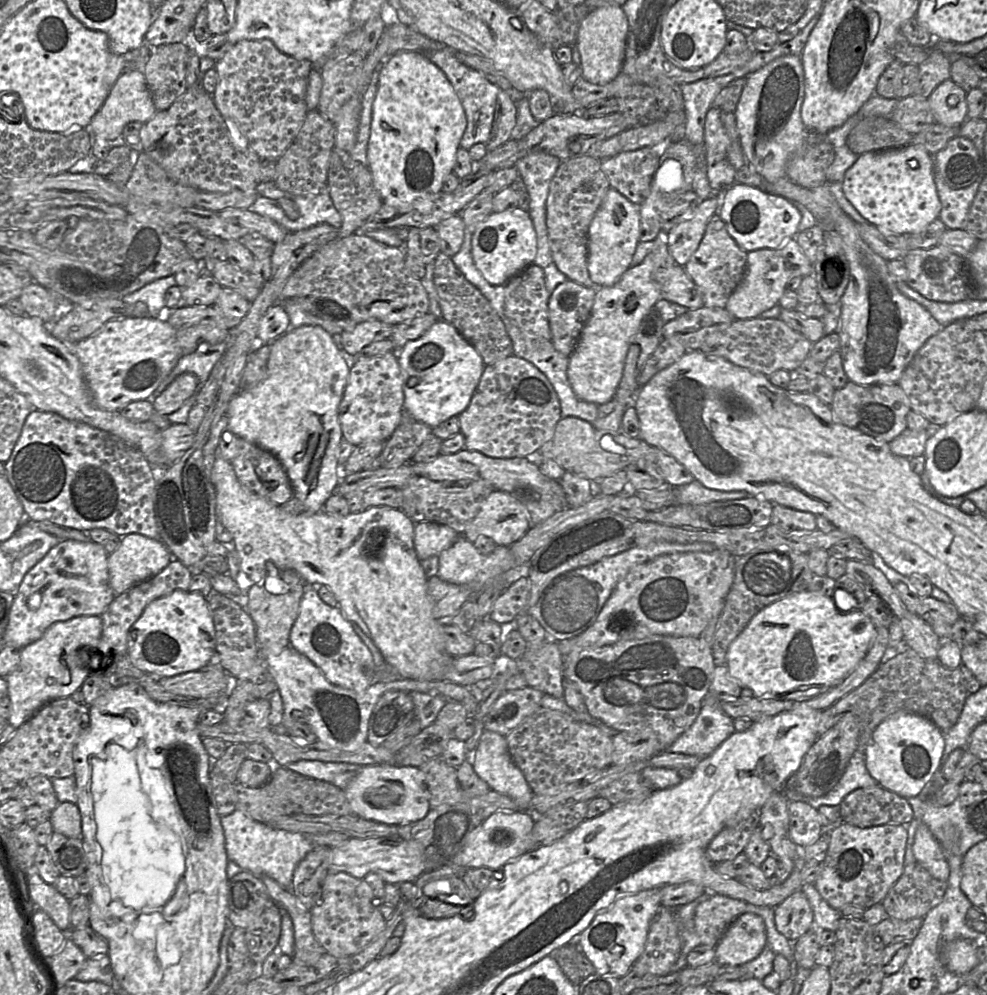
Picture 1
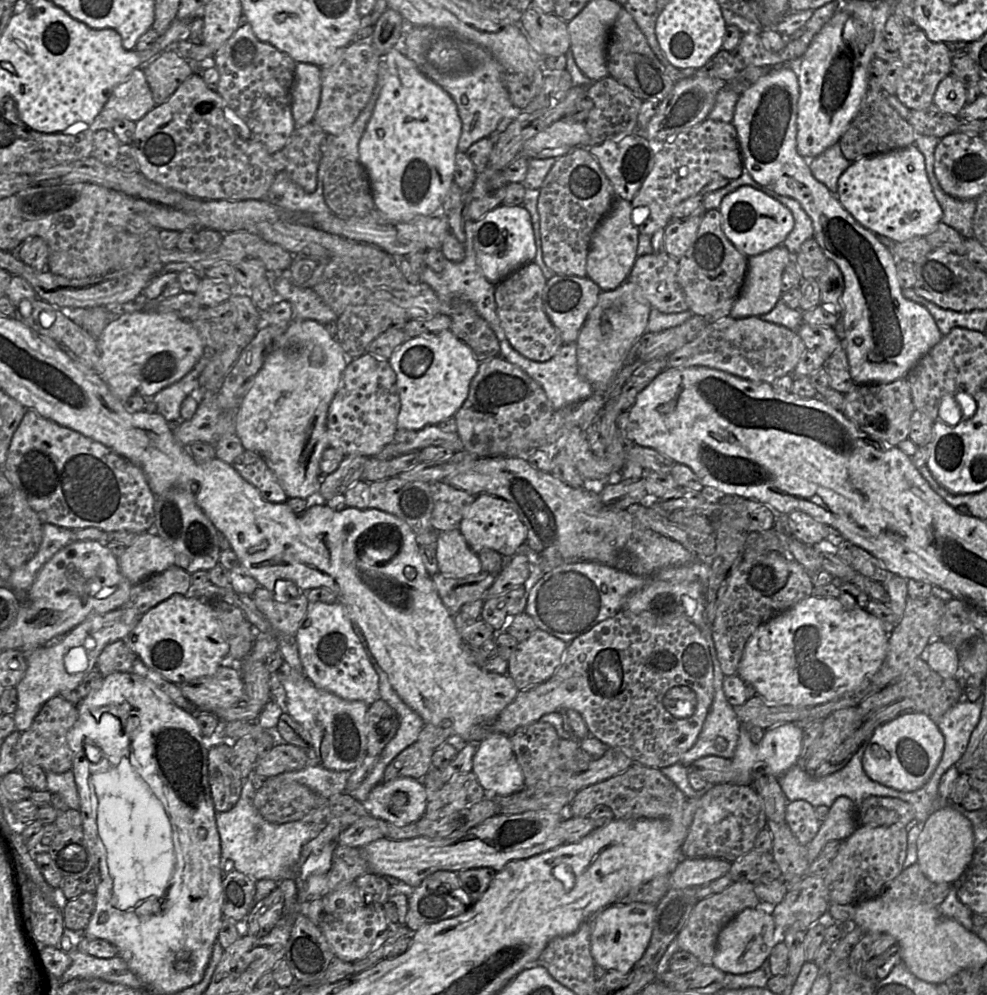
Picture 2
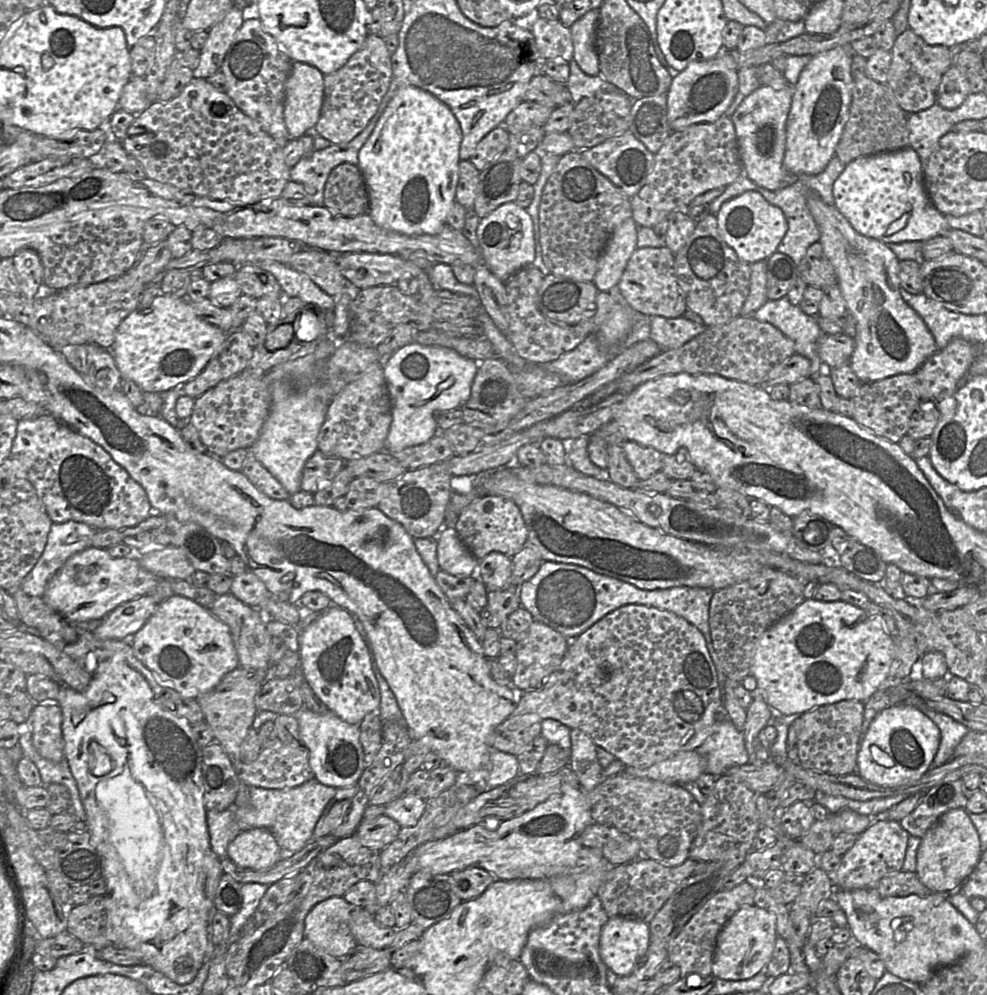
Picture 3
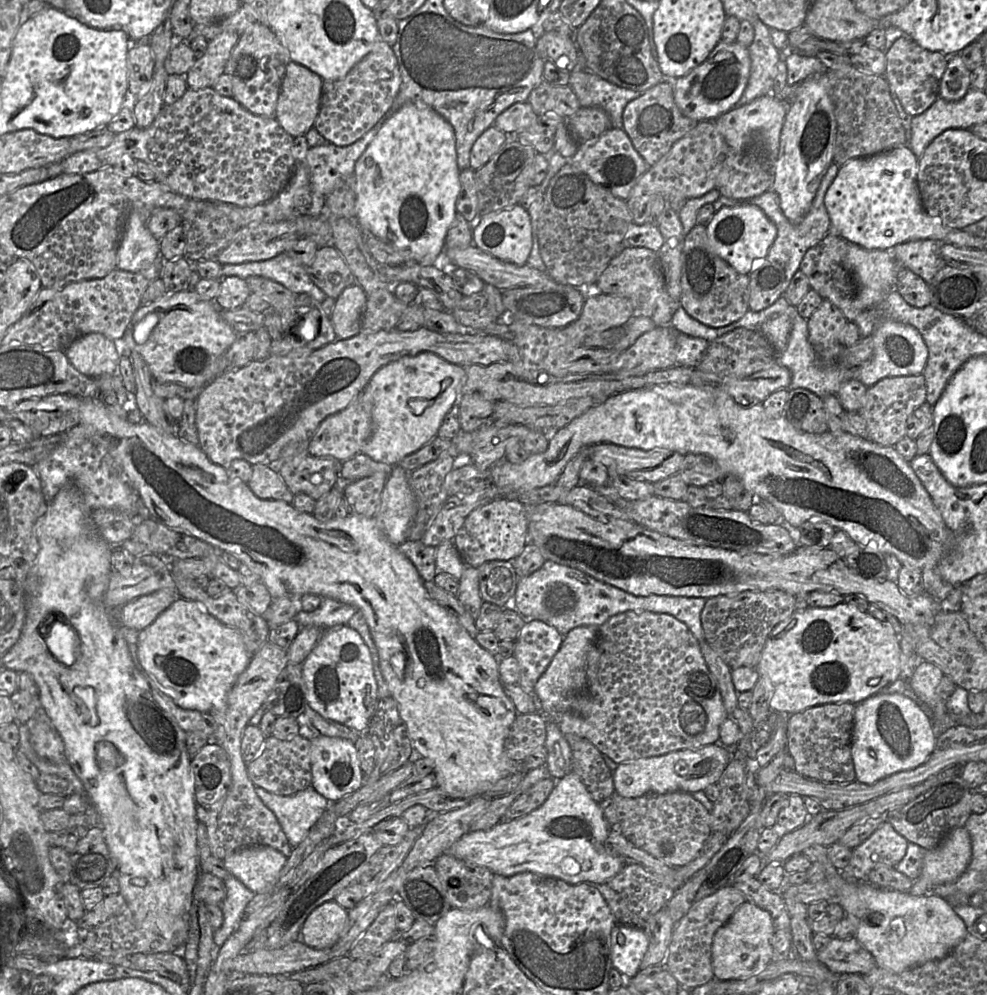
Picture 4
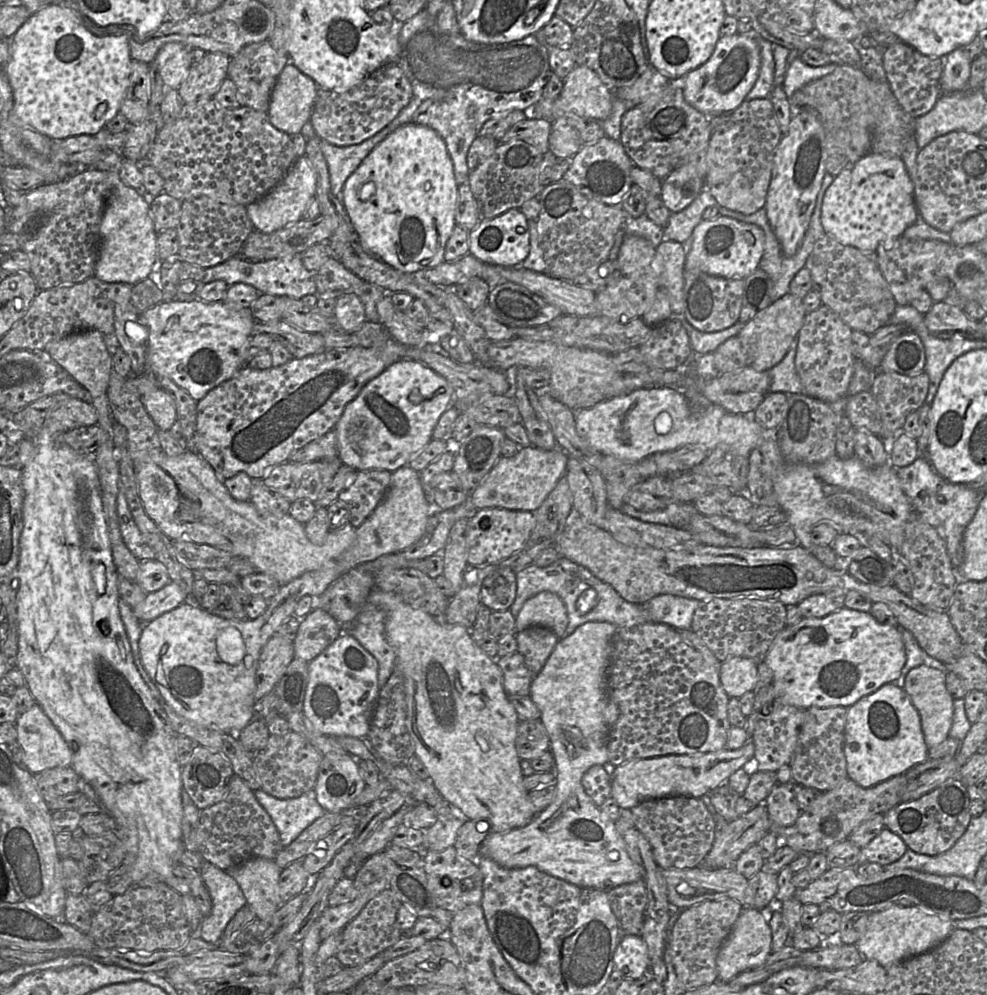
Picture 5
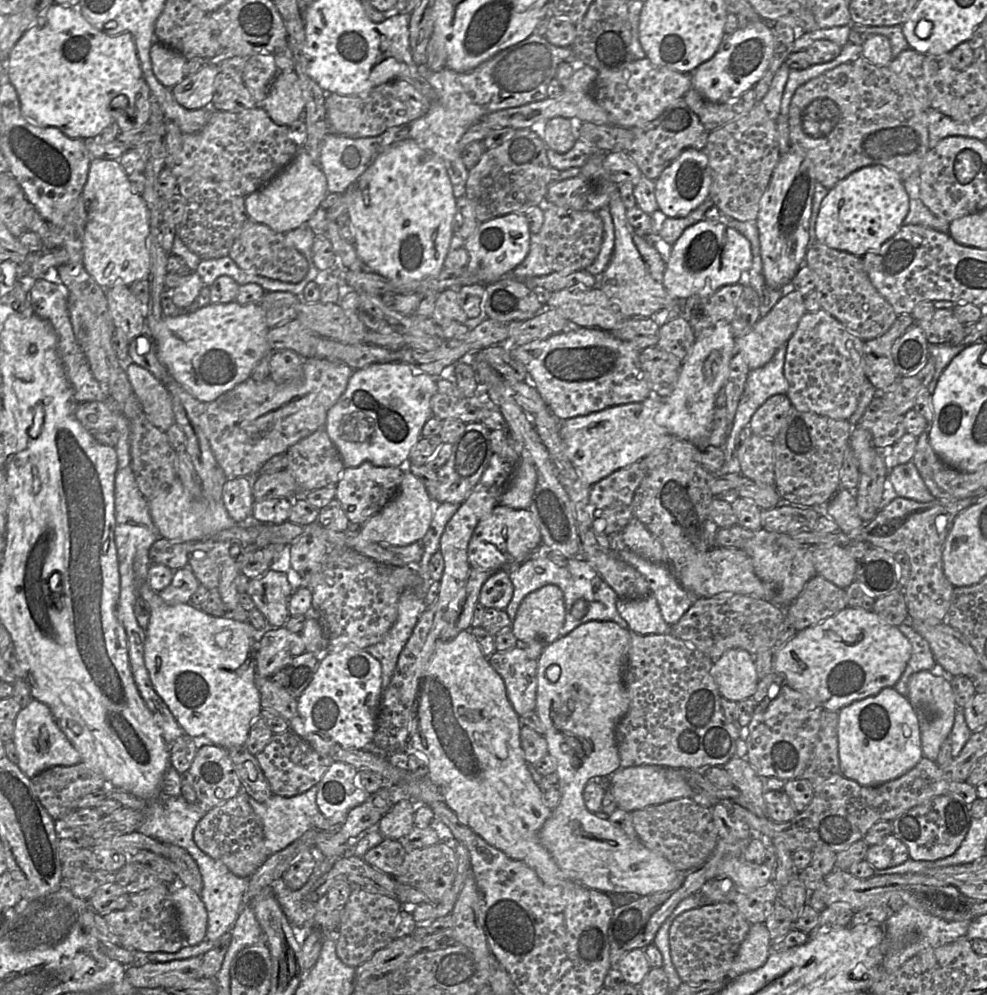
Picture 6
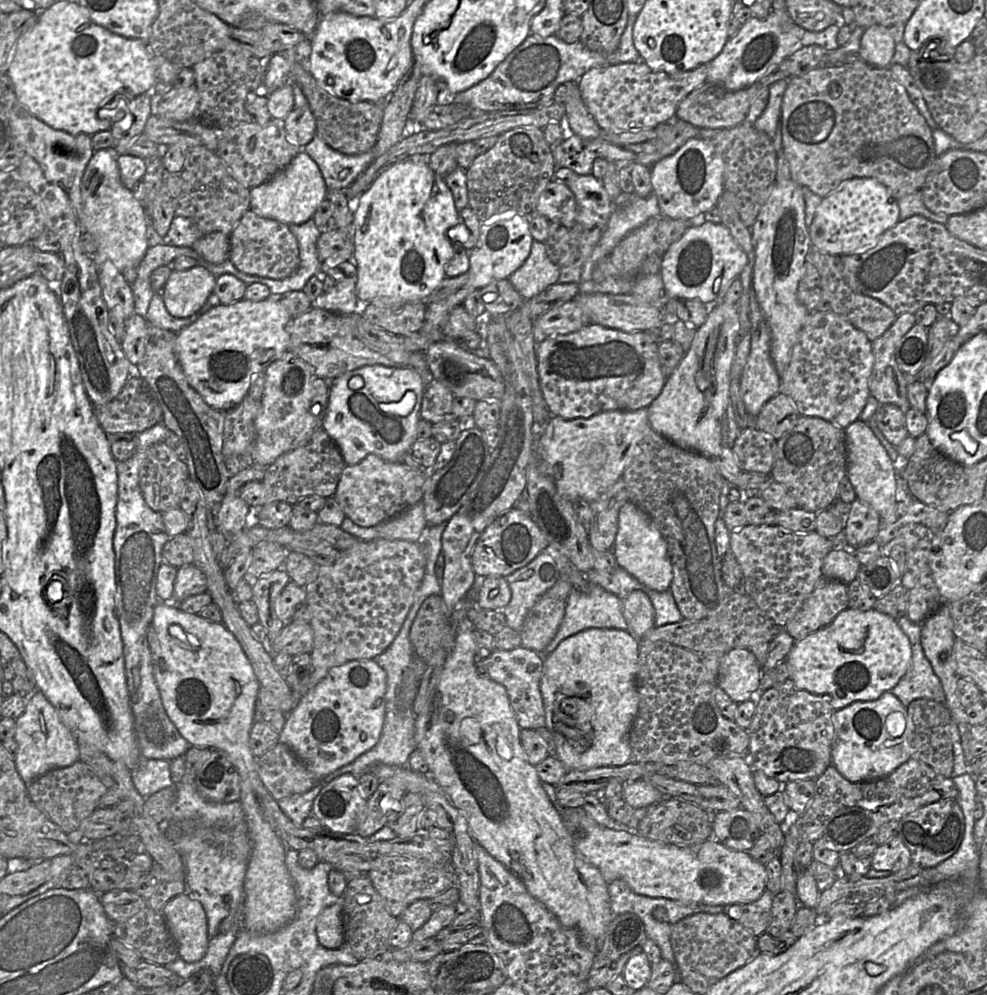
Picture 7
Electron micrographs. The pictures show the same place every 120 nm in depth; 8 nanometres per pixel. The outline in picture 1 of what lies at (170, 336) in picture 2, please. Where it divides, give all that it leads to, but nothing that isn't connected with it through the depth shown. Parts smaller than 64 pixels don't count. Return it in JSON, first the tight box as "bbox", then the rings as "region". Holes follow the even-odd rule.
{"bbox":[73,316,182,411],"region":[[[164,316],[125,317],[110,320],[91,336],[76,343],[73,351],[80,361],[85,381],[95,404],[107,411],[120,411],[132,401],[150,400],[150,396],[160,382],[182,357],[176,332]]]}

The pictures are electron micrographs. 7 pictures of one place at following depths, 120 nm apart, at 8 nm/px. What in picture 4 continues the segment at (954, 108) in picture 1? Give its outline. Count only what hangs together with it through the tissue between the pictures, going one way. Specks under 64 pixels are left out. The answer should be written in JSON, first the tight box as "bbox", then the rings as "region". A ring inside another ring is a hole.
{"bbox":[939,54,970,102],"region":[[[959,54],[947,56],[948,62],[940,81],[939,98],[955,102],[961,100],[970,89],[970,74]]]}

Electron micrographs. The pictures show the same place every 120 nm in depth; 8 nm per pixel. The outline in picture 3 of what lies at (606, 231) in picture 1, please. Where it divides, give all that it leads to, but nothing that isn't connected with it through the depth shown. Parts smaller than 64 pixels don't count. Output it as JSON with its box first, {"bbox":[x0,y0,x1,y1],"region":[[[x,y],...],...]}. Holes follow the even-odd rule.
{"bbox":[593,217,638,291],"region":[[[630,217],[613,232],[600,257],[593,280],[599,291],[617,291],[617,285],[627,263],[633,252],[638,248],[637,228],[637,223],[633,217]]]}

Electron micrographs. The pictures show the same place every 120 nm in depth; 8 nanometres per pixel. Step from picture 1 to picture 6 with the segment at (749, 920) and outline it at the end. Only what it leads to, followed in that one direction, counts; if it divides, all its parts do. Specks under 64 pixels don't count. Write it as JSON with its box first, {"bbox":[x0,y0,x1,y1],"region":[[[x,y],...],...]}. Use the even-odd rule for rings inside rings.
{"bbox":[728,923,771,978],"region":[[[765,923],[751,924],[732,962],[728,978],[763,966],[771,952],[771,939]]]}

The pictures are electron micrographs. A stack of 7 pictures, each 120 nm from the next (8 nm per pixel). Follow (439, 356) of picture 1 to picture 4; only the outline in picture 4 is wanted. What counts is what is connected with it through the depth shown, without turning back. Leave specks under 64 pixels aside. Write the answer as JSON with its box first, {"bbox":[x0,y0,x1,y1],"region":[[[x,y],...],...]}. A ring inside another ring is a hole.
{"bbox":[361,352,465,465],"region":[[[422,352],[414,356],[404,356],[400,359],[390,362],[381,367],[370,379],[369,383],[365,387],[373,398],[372,409],[372,432],[369,439],[364,444],[361,452],[377,462],[383,462],[390,465],[397,465],[407,455],[416,452],[424,445],[431,442],[436,436],[438,429],[449,410],[455,403],[459,404],[461,388],[465,382],[465,370],[464,367],[458,364],[454,364],[444,360],[438,355],[432,352]]]}

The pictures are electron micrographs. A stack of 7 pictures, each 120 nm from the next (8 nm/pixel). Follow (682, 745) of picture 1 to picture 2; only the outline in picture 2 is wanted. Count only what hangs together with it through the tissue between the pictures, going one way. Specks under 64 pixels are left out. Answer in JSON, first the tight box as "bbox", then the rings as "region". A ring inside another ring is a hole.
{"bbox":[680,660,740,767],"region":[[[713,660],[714,666],[714,699],[704,721],[701,732],[694,746],[685,752],[680,762],[688,767],[696,760],[705,756],[717,756],[732,759],[739,739],[740,720],[724,694],[724,673],[719,660]],[[723,737],[727,741],[724,750],[716,749],[716,739]]]}

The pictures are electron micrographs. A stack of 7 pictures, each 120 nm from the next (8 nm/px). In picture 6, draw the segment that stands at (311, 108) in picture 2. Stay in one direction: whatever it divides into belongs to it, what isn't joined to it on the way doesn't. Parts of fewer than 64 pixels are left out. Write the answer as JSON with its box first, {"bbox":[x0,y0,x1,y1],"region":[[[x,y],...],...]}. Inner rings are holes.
{"bbox":[262,71,305,126],"region":[[[295,71],[277,74],[262,107],[271,119],[281,126],[290,126],[303,117],[305,100]]]}

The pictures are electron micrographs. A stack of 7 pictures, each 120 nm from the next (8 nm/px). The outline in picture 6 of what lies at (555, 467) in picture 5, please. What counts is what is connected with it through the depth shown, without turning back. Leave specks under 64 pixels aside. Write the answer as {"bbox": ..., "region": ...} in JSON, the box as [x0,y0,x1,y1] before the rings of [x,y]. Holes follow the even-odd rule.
{"bbox":[499,459,537,509],"region":[[[521,459],[507,482],[499,505],[528,509],[537,483],[537,470],[528,460]]]}

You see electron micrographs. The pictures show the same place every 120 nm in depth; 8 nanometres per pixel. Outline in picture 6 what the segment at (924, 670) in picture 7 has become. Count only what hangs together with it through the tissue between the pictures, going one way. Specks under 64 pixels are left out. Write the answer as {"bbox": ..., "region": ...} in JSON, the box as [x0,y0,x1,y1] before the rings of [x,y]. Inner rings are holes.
{"bbox":[893,621,936,698],"region":[[[908,621],[900,624],[898,628],[910,641],[912,655],[903,674],[893,688],[899,694],[908,698],[908,682],[911,675],[923,670],[932,672],[936,660],[928,642],[913,629]]]}

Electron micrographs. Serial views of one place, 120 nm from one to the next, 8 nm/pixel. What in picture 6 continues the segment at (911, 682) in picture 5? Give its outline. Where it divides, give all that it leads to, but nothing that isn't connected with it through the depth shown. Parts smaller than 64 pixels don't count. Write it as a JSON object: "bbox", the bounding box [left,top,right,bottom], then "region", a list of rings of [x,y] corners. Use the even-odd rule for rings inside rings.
{"bbox":[908,670,957,761],"region":[[[923,670],[911,675],[908,682],[908,692],[908,699],[919,718],[923,756],[936,761],[941,745],[950,735],[957,710],[951,683],[943,677]]]}

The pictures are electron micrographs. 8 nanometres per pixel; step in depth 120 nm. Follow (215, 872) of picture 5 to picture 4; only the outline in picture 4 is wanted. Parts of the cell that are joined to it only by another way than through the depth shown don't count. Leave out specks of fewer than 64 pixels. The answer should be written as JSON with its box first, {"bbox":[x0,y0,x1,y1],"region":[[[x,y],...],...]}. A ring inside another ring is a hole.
{"bbox":[214,876,255,947],"region":[[[231,876],[224,881],[226,897],[221,903],[223,923],[220,928],[214,931],[214,943],[220,947],[237,930],[244,918],[244,910],[247,904],[253,899],[255,893],[247,888],[242,882]]]}

